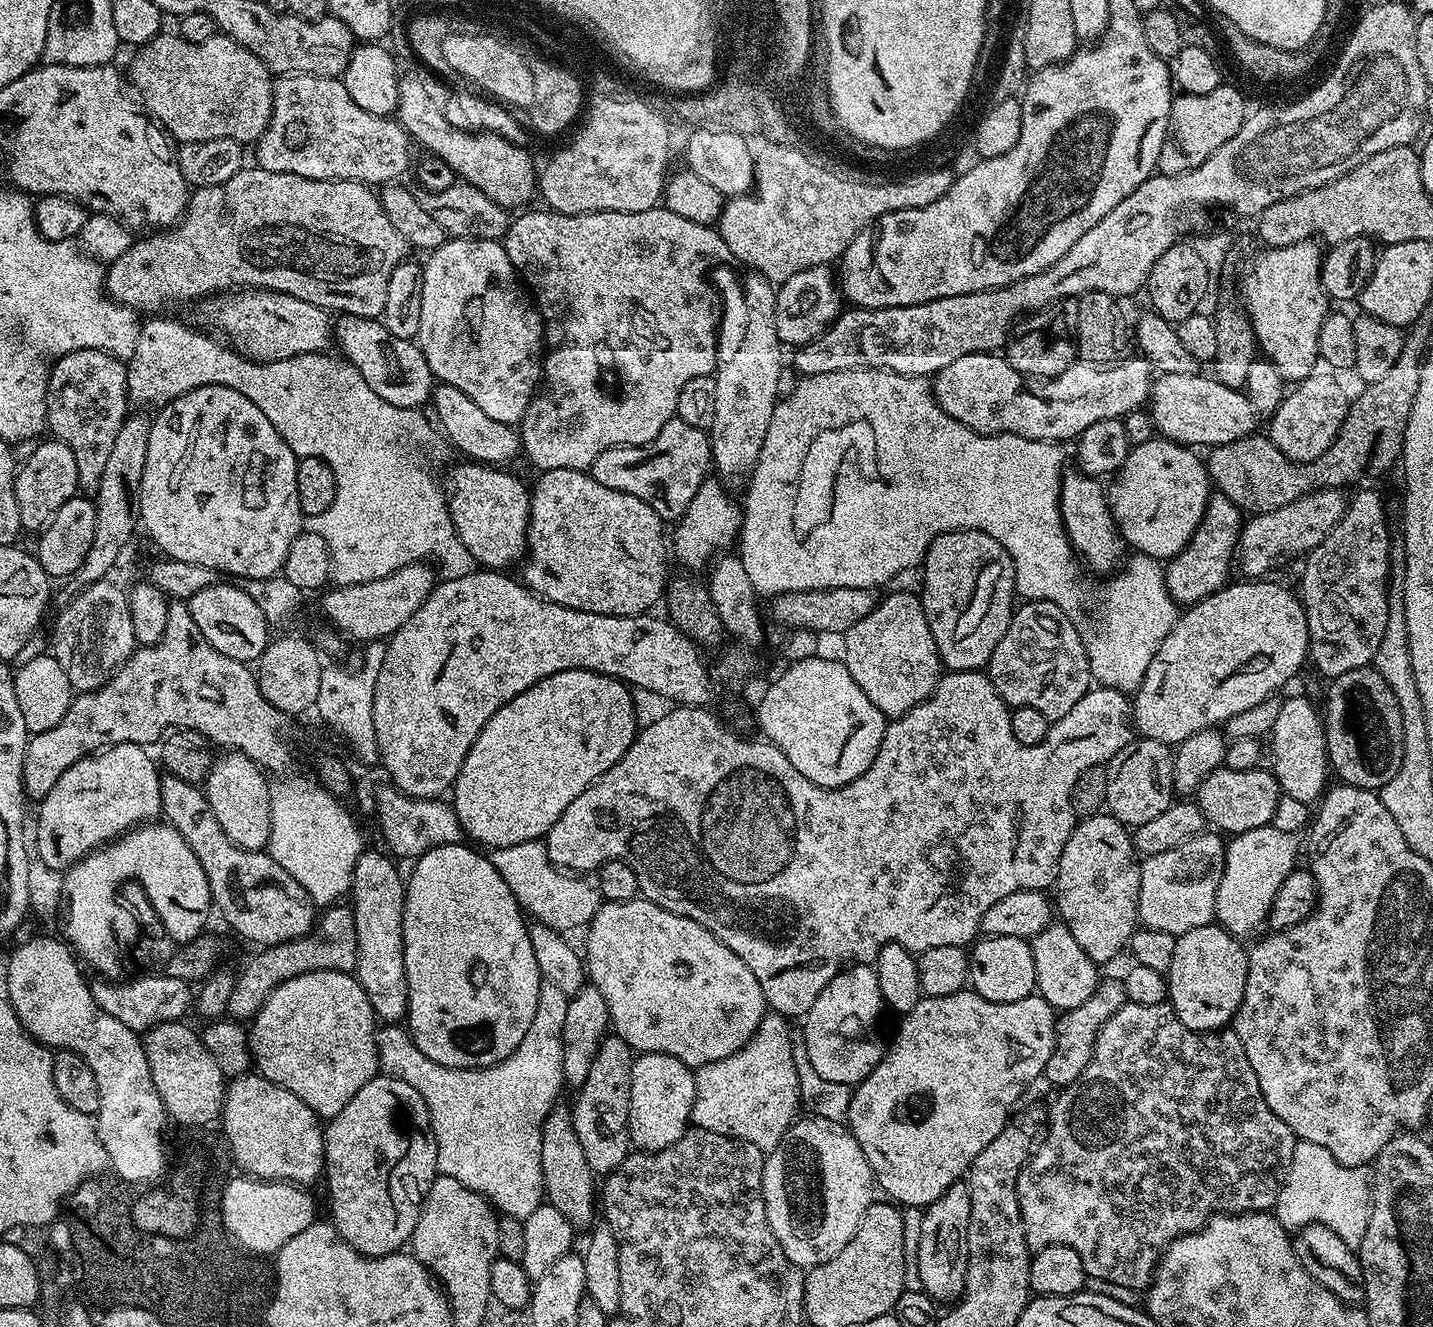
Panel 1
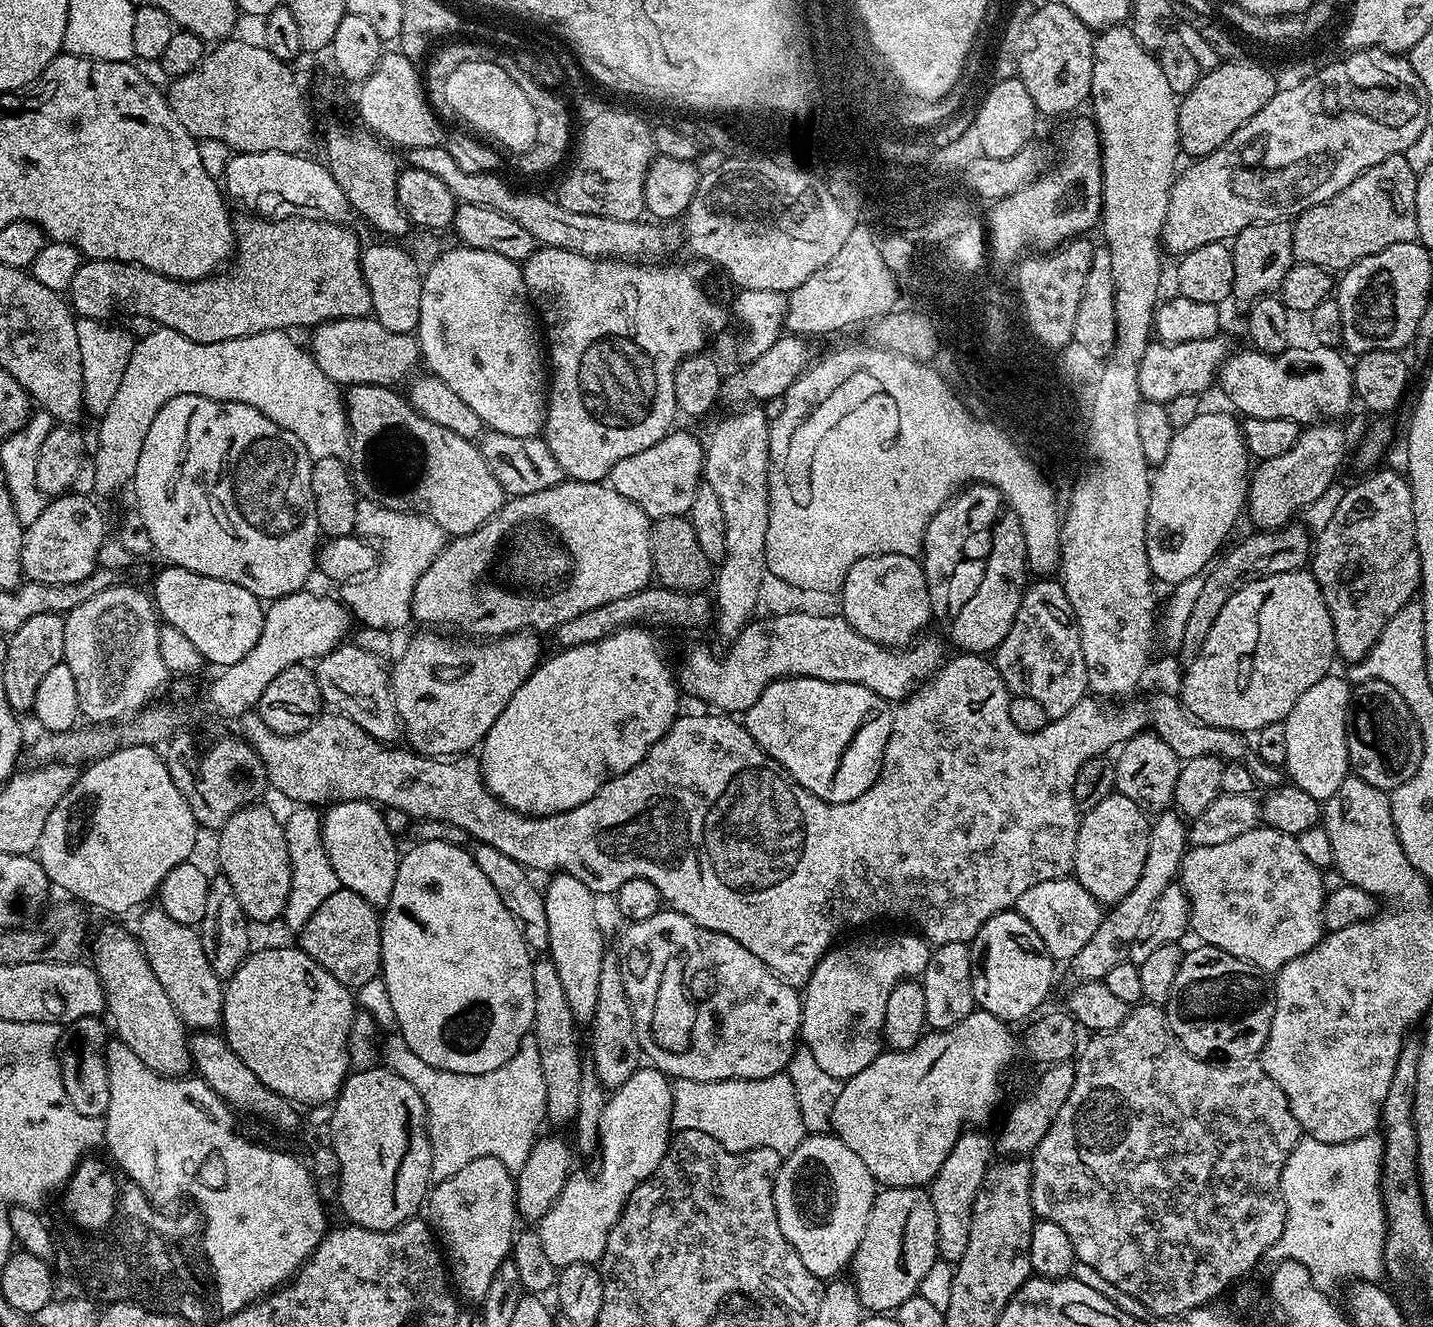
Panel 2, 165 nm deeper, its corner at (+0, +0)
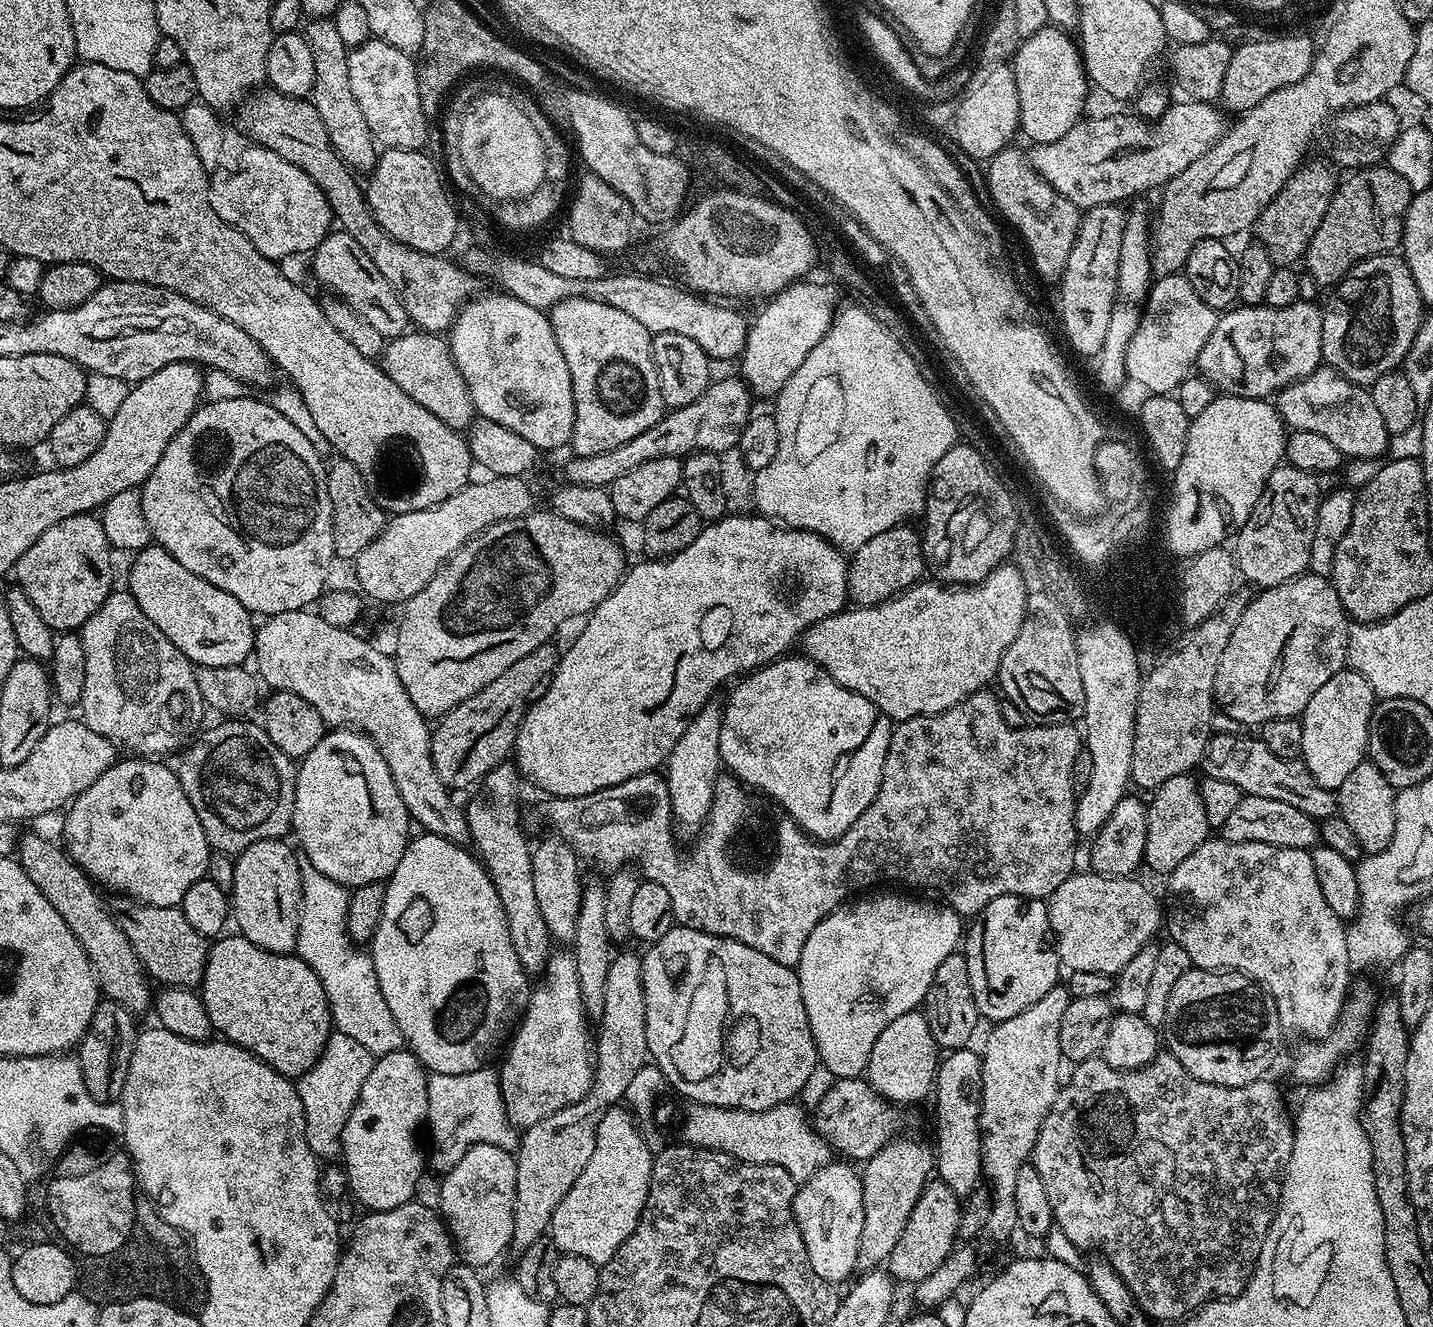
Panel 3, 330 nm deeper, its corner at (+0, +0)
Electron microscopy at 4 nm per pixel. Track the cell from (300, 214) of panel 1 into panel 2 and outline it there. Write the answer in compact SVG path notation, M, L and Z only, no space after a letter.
M245 217L234 224L238 251L233 268L205 280L175 280L130 262L85 259L66 293L73 313L86 320L108 322L117 308L132 316L145 316L153 325L174 330L194 342L209 344L372 312L372 295L360 265L362 243L344 228L348 226L323 218Z

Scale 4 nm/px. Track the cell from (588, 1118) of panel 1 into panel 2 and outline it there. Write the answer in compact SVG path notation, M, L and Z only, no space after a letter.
M605 954L602 958L602 975L598 977L598 1006L594 1006L592 1031L592 1055L590 1061L605 1089L614 1090L630 1078L641 1067L642 1053L636 1023L632 1017L630 998L626 998L626 986L622 980L620 961L615 955Z

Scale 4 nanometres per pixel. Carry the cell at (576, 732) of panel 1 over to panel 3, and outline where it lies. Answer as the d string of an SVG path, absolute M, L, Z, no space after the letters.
M725 514L720 520L705 523L698 538L678 554L663 558L644 558L641 564L636 564L633 568L631 565L616 589L587 617L588 625L581 630L580 637L565 652L563 649L556 672L552 675L550 690L546 690L546 694L542 694L542 698L538 698L538 702L528 709L516 735L514 763L525 781L537 784L542 791L548 792L544 794L552 798L585 796L598 790L606 790L610 786L618 786L618 782L626 782L643 772L657 771L667 761L670 750L674 750L674 742L678 742L678 738L686 734L686 726L696 717L698 710L702 710L702 706L717 695L716 687L726 683L731 676L739 677L741 673L747 674L781 659L793 651L792 643L795 640L797 643L803 637L804 631L814 626L814 622L845 611L850 600L849 561L841 549L835 548L829 540L818 534L803 532L801 528L781 526L775 519L763 514L732 515Z

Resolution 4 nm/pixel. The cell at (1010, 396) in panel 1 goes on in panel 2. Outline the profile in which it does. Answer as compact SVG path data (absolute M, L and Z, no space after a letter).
M1223 335L1211 336L1208 340L1194 342L1178 342L1165 344L1152 342L1144 351L1138 366L1138 386L1144 400L1152 400L1156 404L1167 404L1170 398L1178 398L1178 394L1204 394L1208 387L1213 387L1218 376L1218 369L1230 355L1230 347L1223 340Z

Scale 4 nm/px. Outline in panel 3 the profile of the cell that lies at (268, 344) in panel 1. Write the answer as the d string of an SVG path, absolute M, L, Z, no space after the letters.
M419 330L405 331L403 336L391 337L384 345L384 351L378 363L384 373L395 382L401 390L406 390L418 406L426 406L434 418L442 418L446 426L457 430L466 430L472 425L477 415L470 398L470 390L458 370L452 357L447 339L434 332Z

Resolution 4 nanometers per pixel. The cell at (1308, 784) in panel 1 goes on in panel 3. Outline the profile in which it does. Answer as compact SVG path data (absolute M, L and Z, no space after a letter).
M1351 670L1334 674L1330 682L1325 682L1314 698L1306 702L1298 717L1302 726L1302 759L1310 774L1314 774L1318 786L1340 788L1354 771L1354 766L1366 759L1370 714L1377 703L1378 697L1370 682Z

